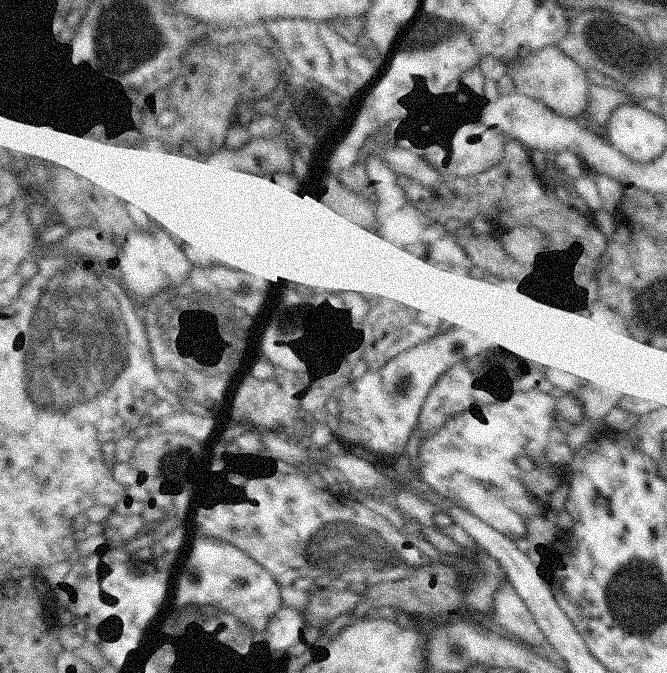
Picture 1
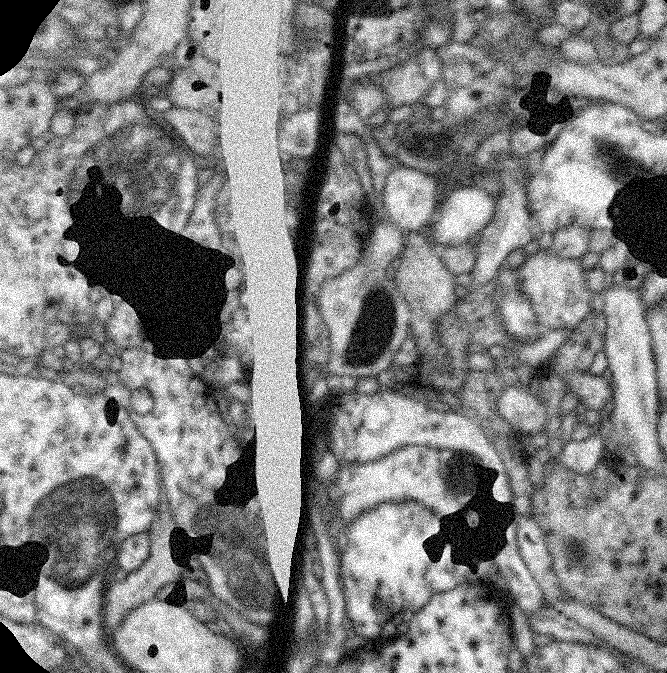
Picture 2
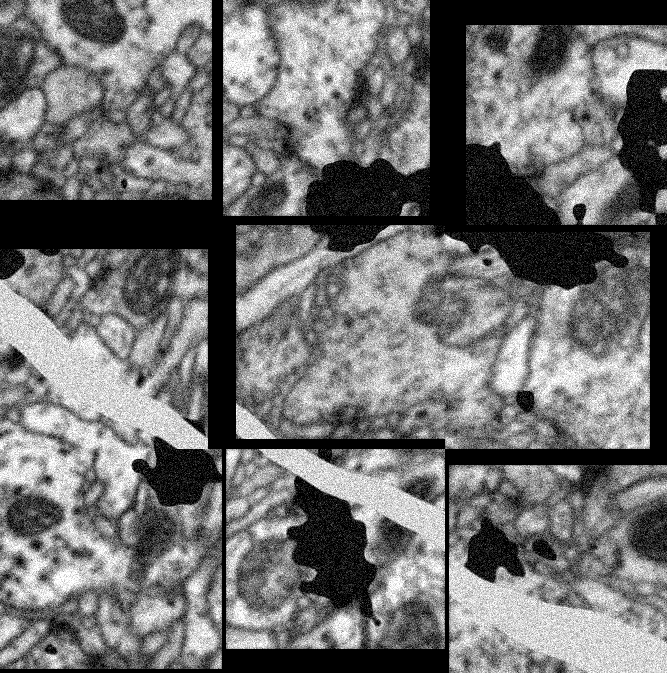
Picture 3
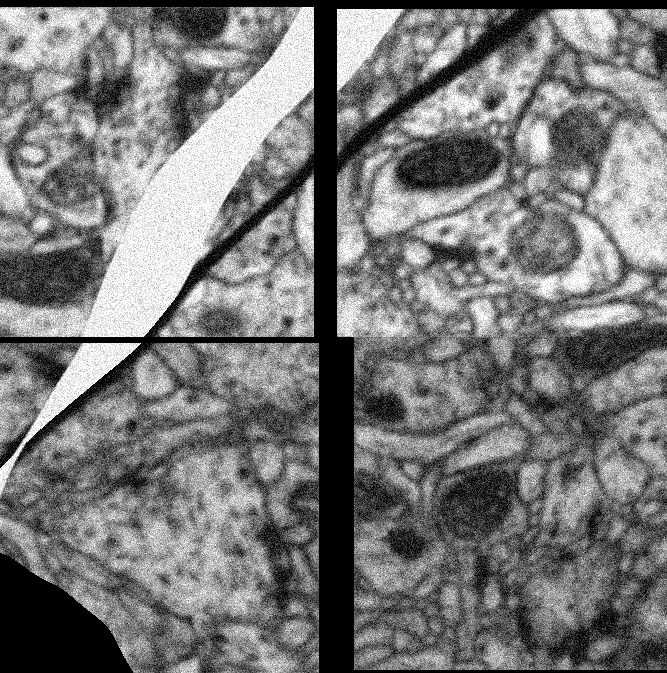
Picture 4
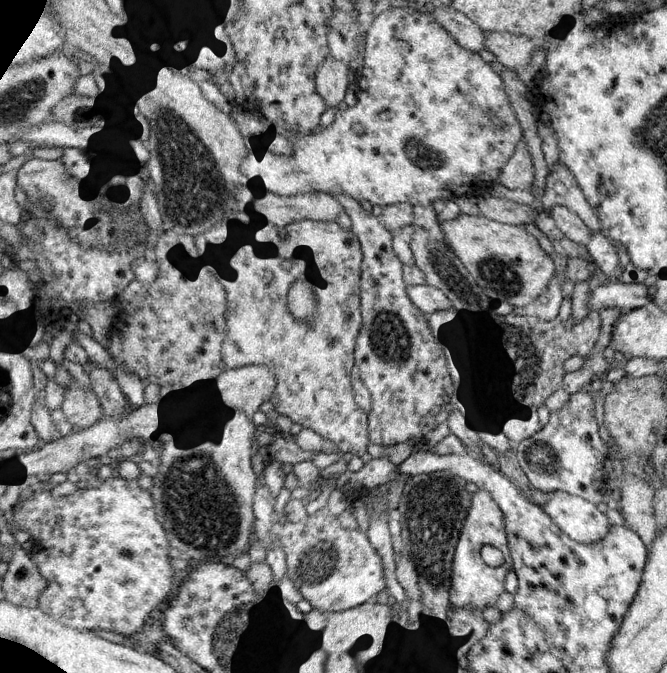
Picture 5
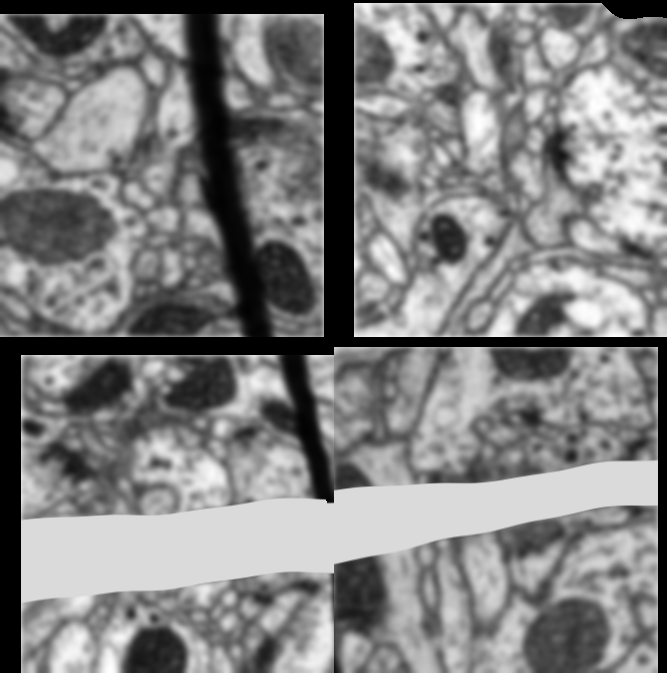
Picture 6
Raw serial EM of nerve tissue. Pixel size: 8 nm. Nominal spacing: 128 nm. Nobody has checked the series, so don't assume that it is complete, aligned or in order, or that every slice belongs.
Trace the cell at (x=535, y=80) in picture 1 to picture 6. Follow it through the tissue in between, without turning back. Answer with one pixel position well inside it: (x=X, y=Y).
(x=534, y=70)

